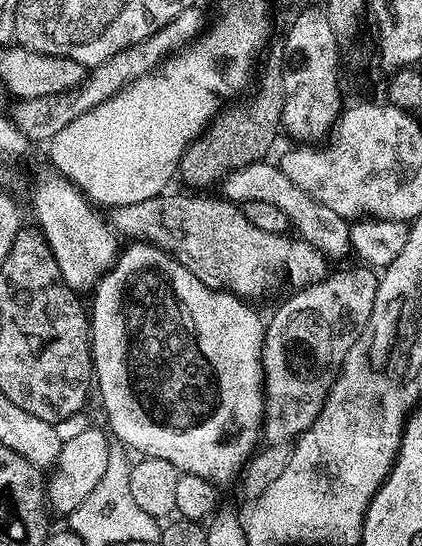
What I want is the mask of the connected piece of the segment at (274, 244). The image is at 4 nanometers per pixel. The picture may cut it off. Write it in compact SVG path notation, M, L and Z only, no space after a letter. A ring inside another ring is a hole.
M165 192L150 200L111 207L111 229L117 235L125 234L128 240L149 242L166 251L169 259L183 264L204 286L229 288L241 297L256 296L263 292L264 286L274 285L280 276L279 270L291 262L292 280L298 288L319 282L329 273L324 255L309 242L291 242L287 236L258 228L239 205L221 197L188 194ZM259 258L260 266L256 263ZM228 285L233 289L226 287Z

